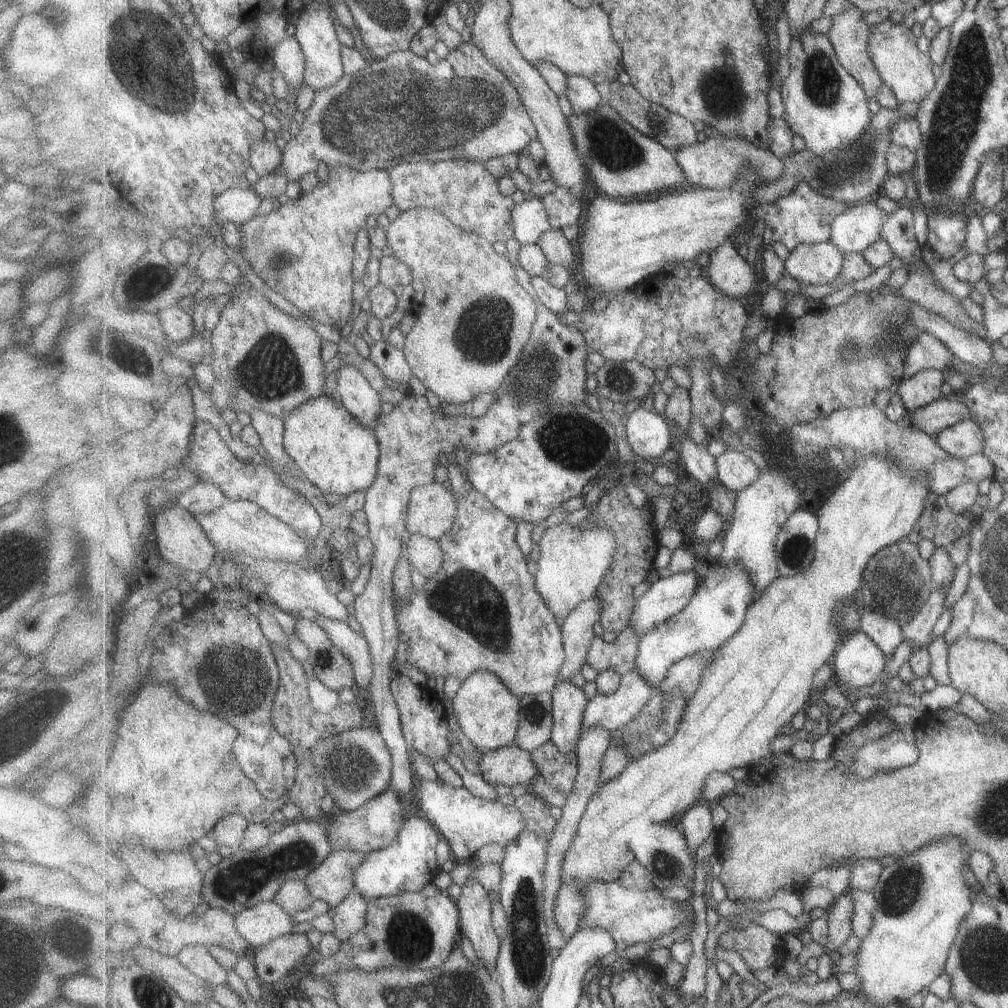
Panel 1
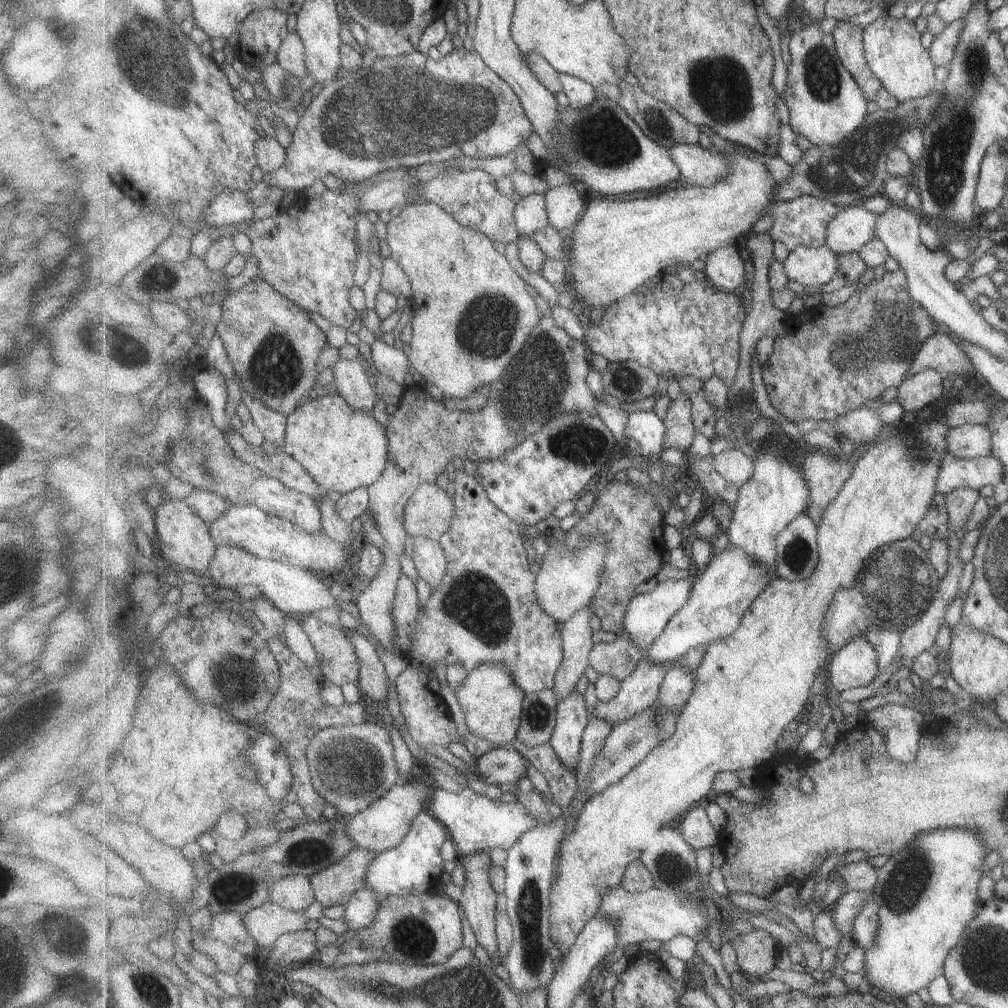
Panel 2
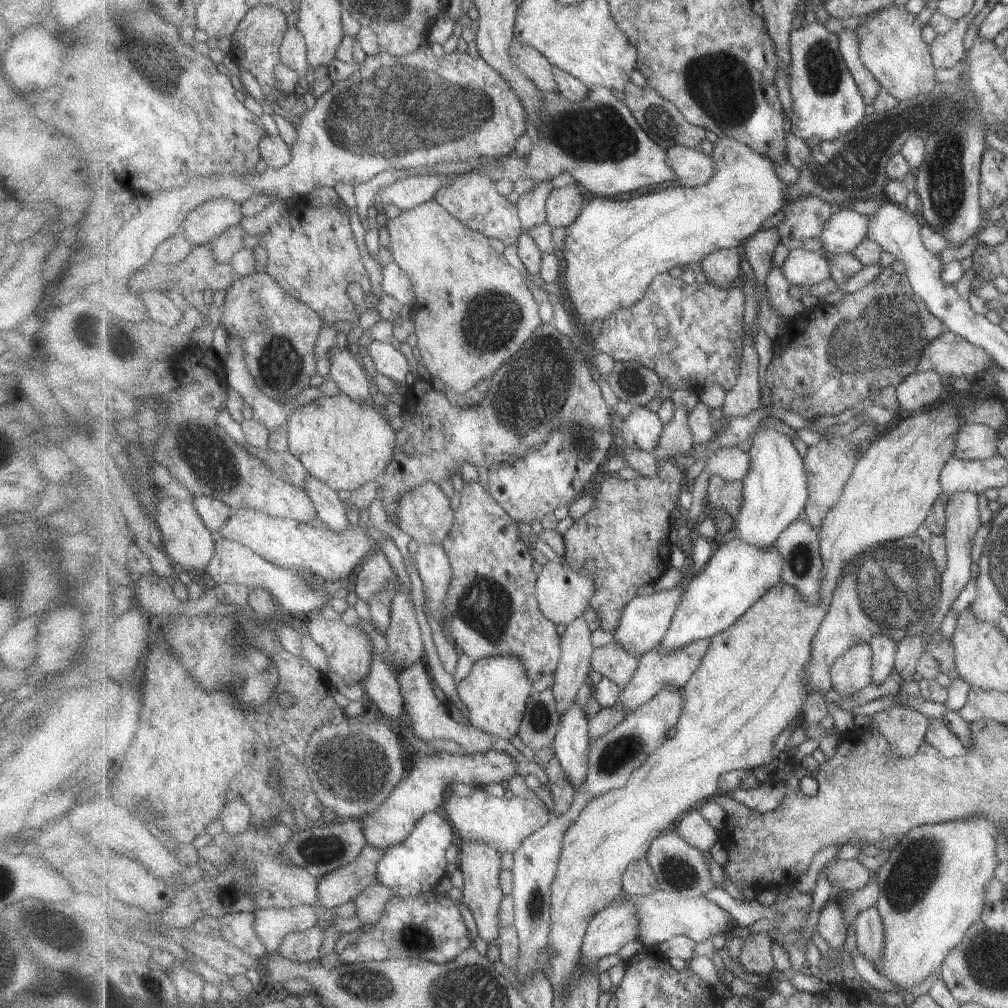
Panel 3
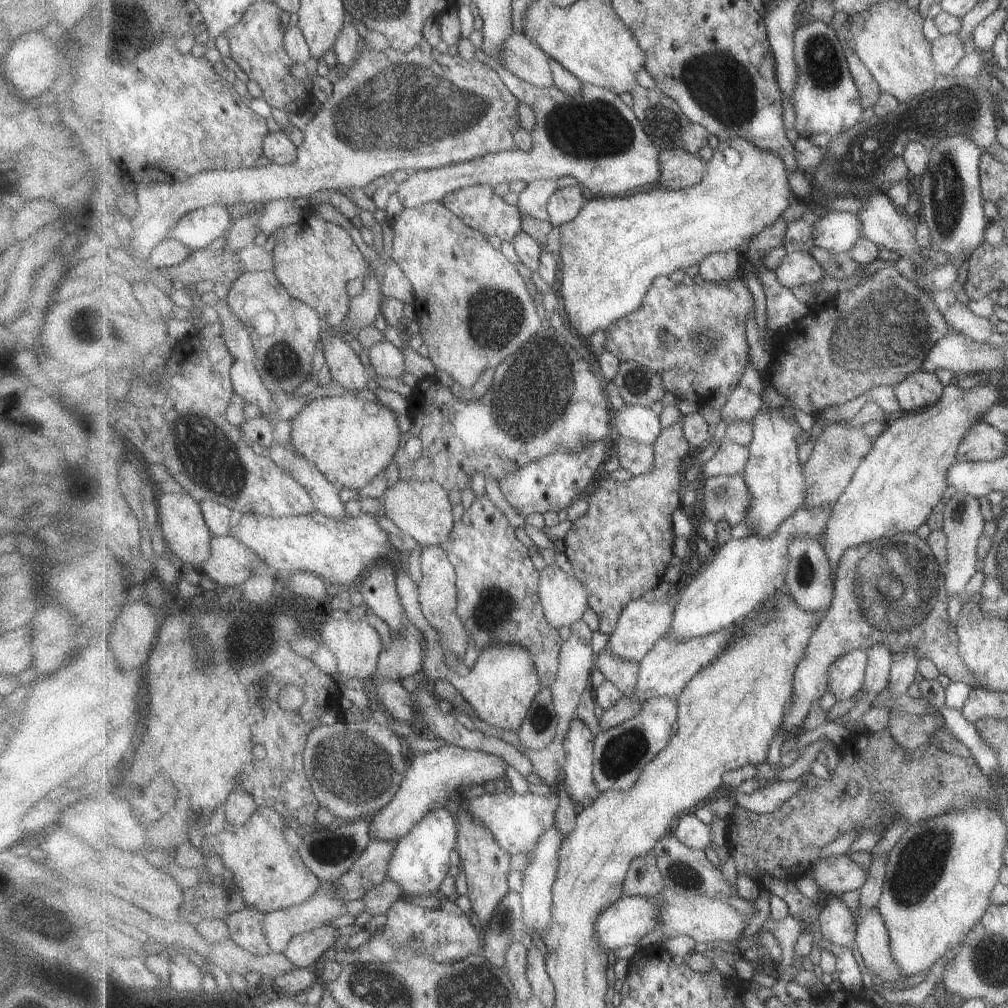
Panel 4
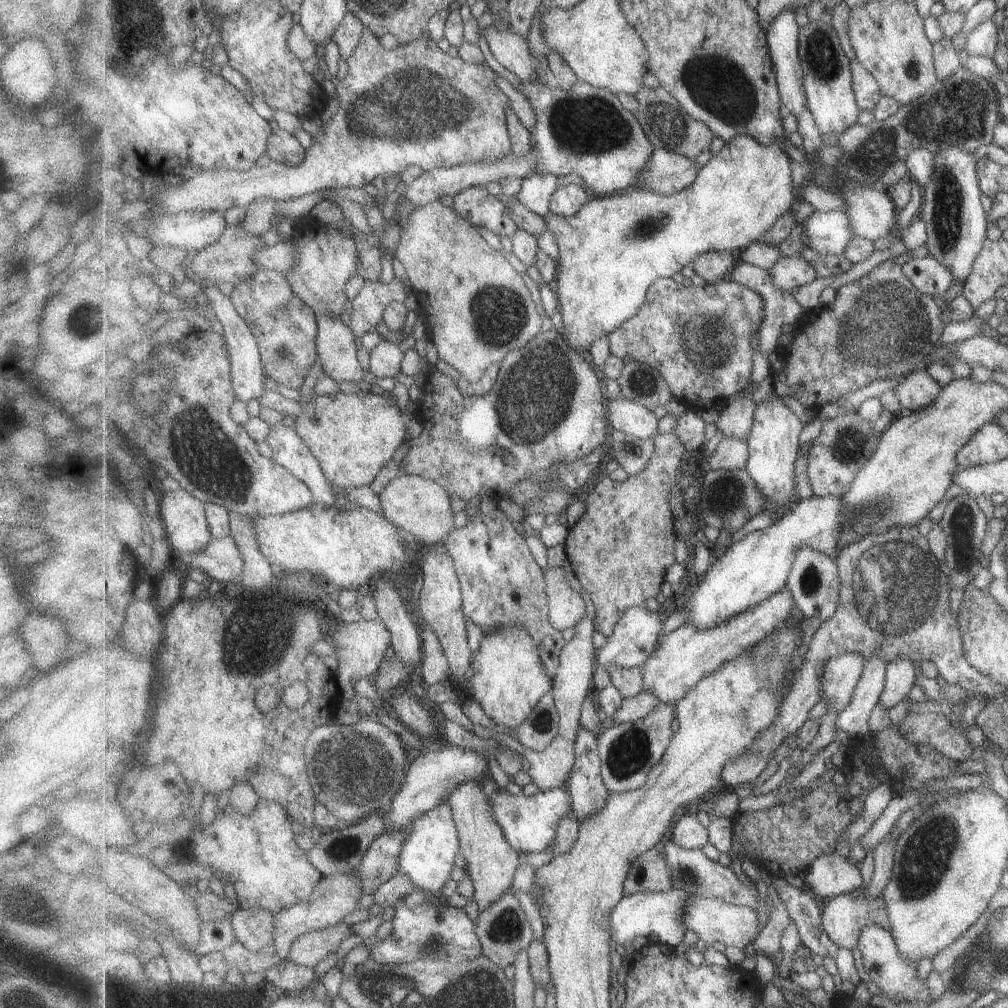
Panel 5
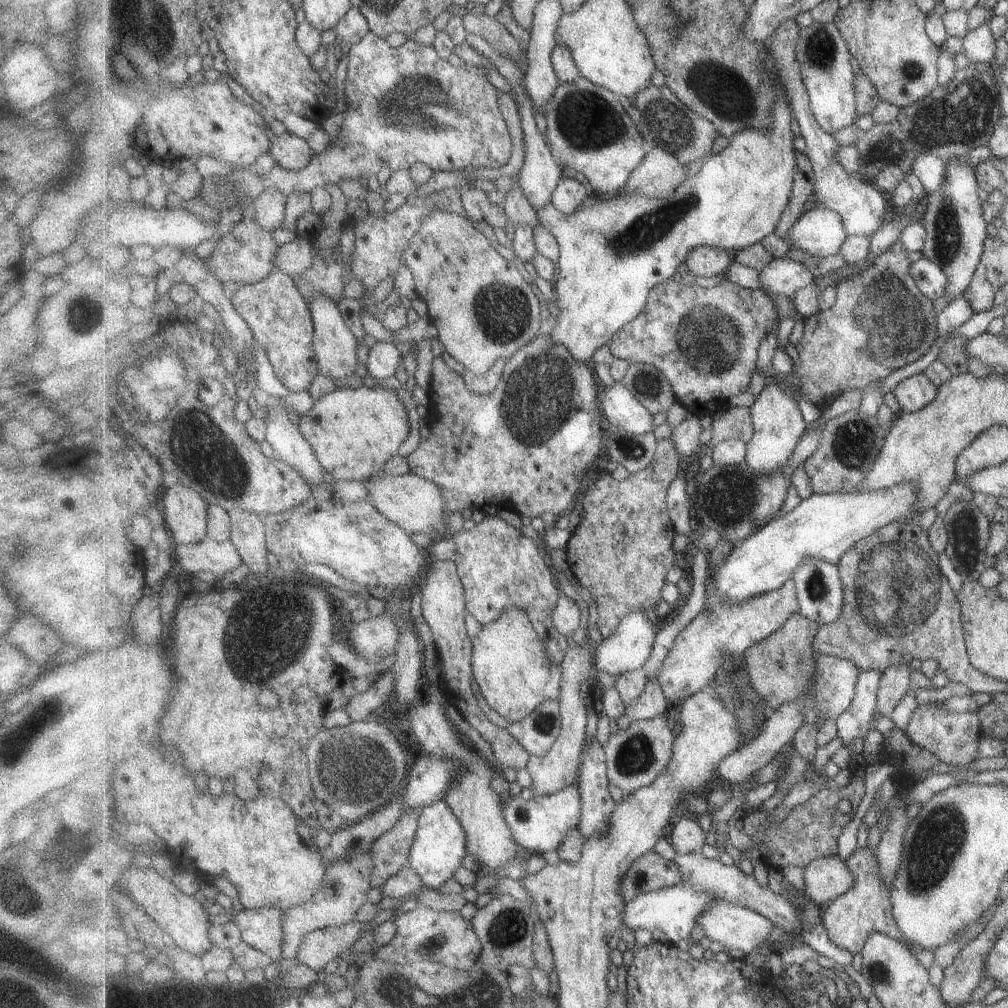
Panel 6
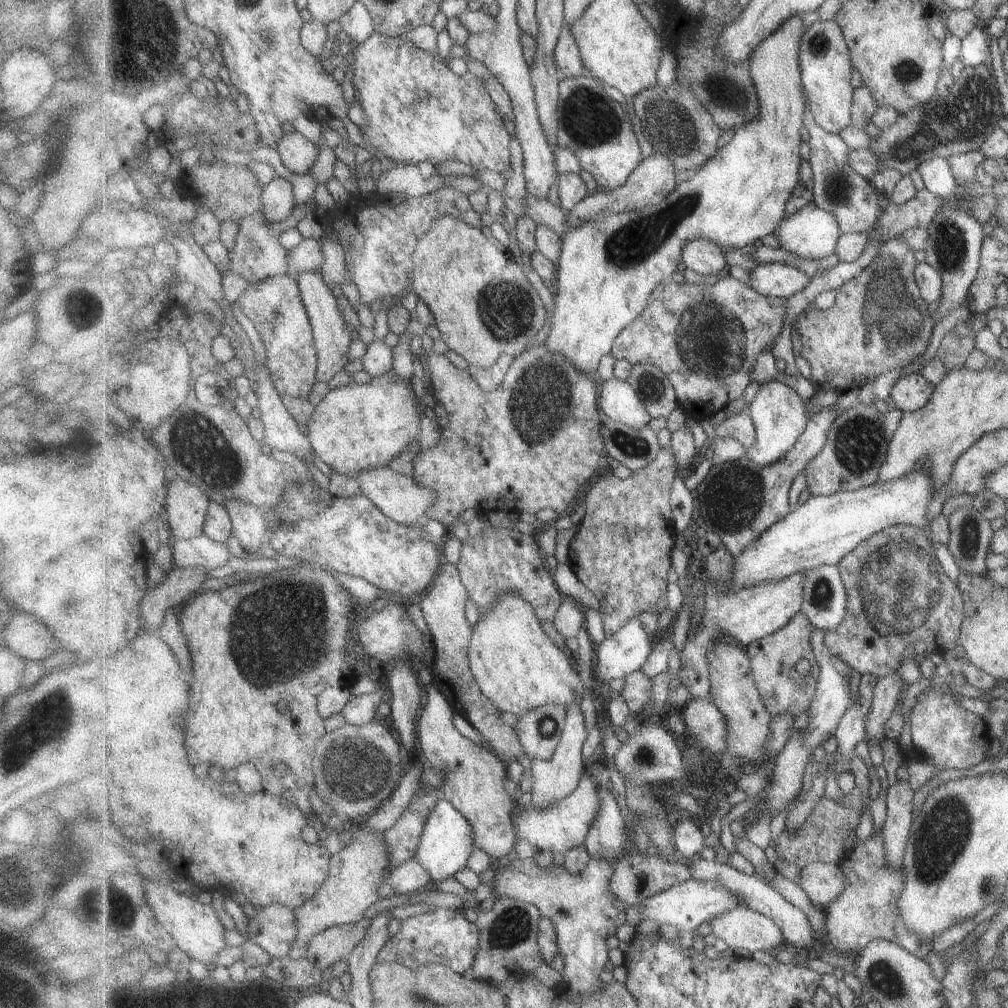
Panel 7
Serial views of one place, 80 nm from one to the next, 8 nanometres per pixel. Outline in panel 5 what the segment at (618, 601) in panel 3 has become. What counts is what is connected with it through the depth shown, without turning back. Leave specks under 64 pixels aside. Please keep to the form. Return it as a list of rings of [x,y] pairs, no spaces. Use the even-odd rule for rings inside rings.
[[[675,430],[661,433],[656,437],[656,447],[649,464],[625,481],[611,480],[609,475],[594,484],[592,492],[585,501],[586,511],[572,529],[565,544],[565,554],[573,568],[583,590],[590,594],[596,609],[596,630],[610,637],[616,630],[616,624],[628,608],[647,604],[649,598],[655,598],[662,592],[665,572],[675,564],[675,518],[669,506],[669,496],[679,481],[677,468],[686,448],[679,440]]]

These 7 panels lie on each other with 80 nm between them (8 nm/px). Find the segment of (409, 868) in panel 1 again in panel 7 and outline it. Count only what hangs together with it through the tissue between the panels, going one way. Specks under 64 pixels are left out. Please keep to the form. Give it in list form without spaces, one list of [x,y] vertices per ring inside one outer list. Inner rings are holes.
[[[441,798],[433,806],[433,810],[431,810],[431,814],[427,818],[427,824],[425,824],[425,829],[414,857],[429,872],[431,885],[433,885],[437,881],[454,877],[459,870],[466,868],[475,848],[476,844],[473,842],[473,826],[471,826],[471,822],[461,812],[457,812],[457,809],[453,808],[448,801]]]

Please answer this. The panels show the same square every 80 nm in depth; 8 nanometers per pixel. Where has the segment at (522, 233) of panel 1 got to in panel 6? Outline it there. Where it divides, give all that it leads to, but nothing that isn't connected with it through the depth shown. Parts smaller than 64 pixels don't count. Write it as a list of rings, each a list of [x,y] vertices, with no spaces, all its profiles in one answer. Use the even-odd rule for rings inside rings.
[[[468,32],[466,41],[469,42],[479,54],[485,54],[485,56],[491,60],[493,67],[496,70],[499,70],[501,74],[509,80],[509,84],[513,86],[513,94],[515,94],[514,100],[516,101],[519,113],[521,114],[523,134],[525,134],[525,150],[527,150],[525,162],[519,173],[520,188],[523,190],[523,194],[525,194],[527,200],[529,200],[529,203],[535,210],[537,210],[549,204],[549,202],[552,202],[553,192],[559,185],[559,182],[564,178],[564,170],[560,166],[557,166],[555,158],[551,156],[551,150],[549,150],[549,146],[547,146],[545,136],[543,136],[543,132],[541,132],[539,126],[537,126],[537,120],[535,120],[535,108],[533,108],[533,104],[531,104],[530,96],[527,96],[528,89],[525,84],[526,70],[523,70],[523,68],[517,66],[517,64],[513,64],[507,56],[495,52],[495,48],[493,48],[485,38],[478,36],[473,32]]]

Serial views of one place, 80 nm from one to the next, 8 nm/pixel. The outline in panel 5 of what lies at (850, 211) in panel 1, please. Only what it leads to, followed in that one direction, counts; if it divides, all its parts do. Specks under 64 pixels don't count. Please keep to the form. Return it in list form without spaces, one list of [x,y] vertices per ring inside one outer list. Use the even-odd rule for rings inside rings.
[[[842,210],[814,211],[804,222],[803,242],[826,255],[843,254],[853,237],[849,215]]]

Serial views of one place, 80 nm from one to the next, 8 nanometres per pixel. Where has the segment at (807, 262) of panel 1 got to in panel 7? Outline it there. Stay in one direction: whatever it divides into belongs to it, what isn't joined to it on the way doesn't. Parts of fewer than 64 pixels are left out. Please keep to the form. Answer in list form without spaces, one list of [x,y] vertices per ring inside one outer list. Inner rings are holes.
[[[779,262],[761,264],[753,269],[748,286],[764,296],[789,299],[810,283],[811,278],[801,268]]]

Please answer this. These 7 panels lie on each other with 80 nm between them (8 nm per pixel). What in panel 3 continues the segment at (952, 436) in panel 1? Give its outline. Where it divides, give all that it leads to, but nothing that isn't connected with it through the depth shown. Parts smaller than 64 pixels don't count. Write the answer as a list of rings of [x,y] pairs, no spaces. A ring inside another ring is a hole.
[[[967,423],[956,438],[955,456],[960,459],[991,459],[998,454],[998,431],[981,423]]]

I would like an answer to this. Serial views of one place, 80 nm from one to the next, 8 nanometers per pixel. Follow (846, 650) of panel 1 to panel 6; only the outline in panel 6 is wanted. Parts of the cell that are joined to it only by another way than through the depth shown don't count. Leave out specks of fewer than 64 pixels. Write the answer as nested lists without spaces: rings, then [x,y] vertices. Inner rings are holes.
[[[819,654],[819,666],[815,680],[815,706],[818,712],[819,727],[825,718],[837,721],[852,707],[856,696],[856,685],[861,668],[854,658],[840,658],[834,655]]]

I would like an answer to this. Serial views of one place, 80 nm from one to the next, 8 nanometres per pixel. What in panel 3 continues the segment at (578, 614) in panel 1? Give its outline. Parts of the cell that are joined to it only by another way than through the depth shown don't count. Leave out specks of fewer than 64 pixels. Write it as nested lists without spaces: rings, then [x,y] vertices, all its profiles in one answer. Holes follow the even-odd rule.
[[[581,616],[568,624],[562,636],[562,659],[556,670],[556,682],[552,686],[556,705],[561,715],[576,704],[578,692],[589,680],[592,654],[596,650],[587,616]]]

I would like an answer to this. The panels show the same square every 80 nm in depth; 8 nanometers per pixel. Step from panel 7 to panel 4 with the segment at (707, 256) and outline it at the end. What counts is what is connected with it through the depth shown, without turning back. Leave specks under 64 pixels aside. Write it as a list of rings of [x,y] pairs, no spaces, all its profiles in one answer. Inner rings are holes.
[[[719,251],[709,255],[699,264],[699,274],[704,281],[723,283],[737,277],[741,268],[739,254],[735,251]]]

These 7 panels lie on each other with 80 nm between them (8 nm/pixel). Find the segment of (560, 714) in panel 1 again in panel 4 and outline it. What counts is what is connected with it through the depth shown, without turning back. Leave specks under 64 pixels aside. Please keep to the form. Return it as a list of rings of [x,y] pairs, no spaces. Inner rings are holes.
[[[576,716],[564,740],[566,763],[563,782],[576,806],[582,809],[591,806],[603,793],[594,779],[595,739],[596,734]]]

